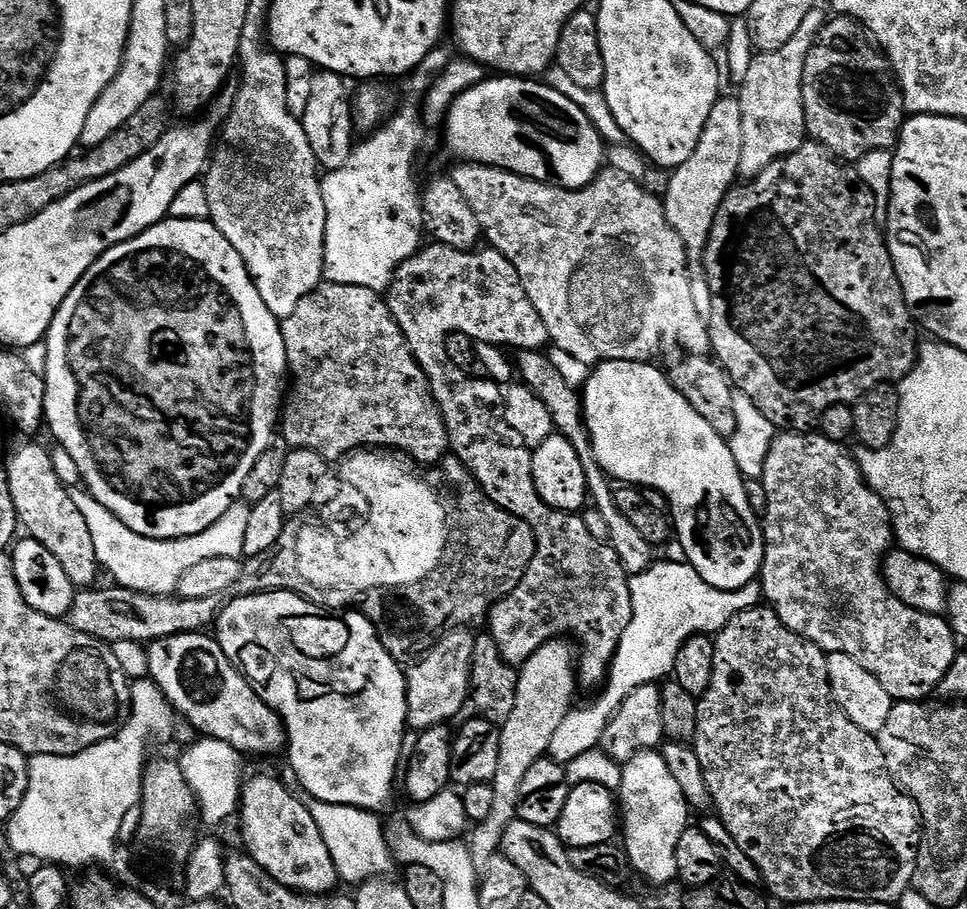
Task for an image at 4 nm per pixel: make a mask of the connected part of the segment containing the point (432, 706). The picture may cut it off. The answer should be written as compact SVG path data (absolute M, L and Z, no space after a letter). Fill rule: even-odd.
M456 628L452 632L445 632L440 637L437 644L432 645L423 656L415 661L416 664L411 669L407 669L408 678L408 721L409 729L416 728L417 733L426 731L439 724L448 724L463 710L464 704L469 703L470 687L472 684L472 654L474 652L474 642L476 636L471 631L463 628Z

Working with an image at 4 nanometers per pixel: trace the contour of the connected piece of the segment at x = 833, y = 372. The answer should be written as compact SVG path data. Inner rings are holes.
M815 142L804 143L801 148L794 150L794 154L786 154L782 158L770 162L770 166L766 166L766 170L762 170L758 175L751 177L747 182L744 182L744 185L741 183L739 186L733 187L732 191L726 194L726 198L720 203L720 209L714 218L714 224L710 226L708 241L704 247L704 273L710 286L710 310L706 313L706 323L708 325L708 339L711 351L714 353L720 367L727 372L735 391L746 394L746 398L750 398L750 402L754 402L754 406L758 406L758 410L762 410L762 414L772 423L773 429L776 430L807 433L819 425L820 415L826 410L830 410L830 406L838 406L839 404L853 405L856 401L862 399L866 393L874 390L880 384L895 385L897 382L903 381L907 377L908 371L911 368L915 368L918 359L918 344L916 348L918 325L912 318L912 312L908 308L908 304L904 301L904 291L900 285L900 279L896 273L894 262L890 258L890 250L888 249L885 233L882 231L881 225L880 228L876 225L876 200L872 197L873 189L853 169L852 173L848 168L851 167L847 163L837 160L822 145Z

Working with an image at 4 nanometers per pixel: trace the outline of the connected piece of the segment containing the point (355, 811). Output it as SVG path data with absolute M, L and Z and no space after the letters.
M321 800L307 801L310 814L322 830L322 842L326 842L326 850L330 850L330 858L334 858L337 877L351 886L367 884L369 880L384 878L392 868L392 856L388 853L388 844L384 841L384 832L375 815L354 806L338 806L327 804Z

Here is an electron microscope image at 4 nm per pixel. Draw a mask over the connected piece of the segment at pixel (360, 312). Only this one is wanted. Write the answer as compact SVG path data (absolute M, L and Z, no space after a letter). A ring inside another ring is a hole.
M321 283L298 302L294 314L284 319L280 329L290 373L290 391L282 404L282 435L289 449L312 450L329 462L357 450L395 450L421 466L435 465L444 459L449 451L448 431L440 408L381 293L366 286Z

